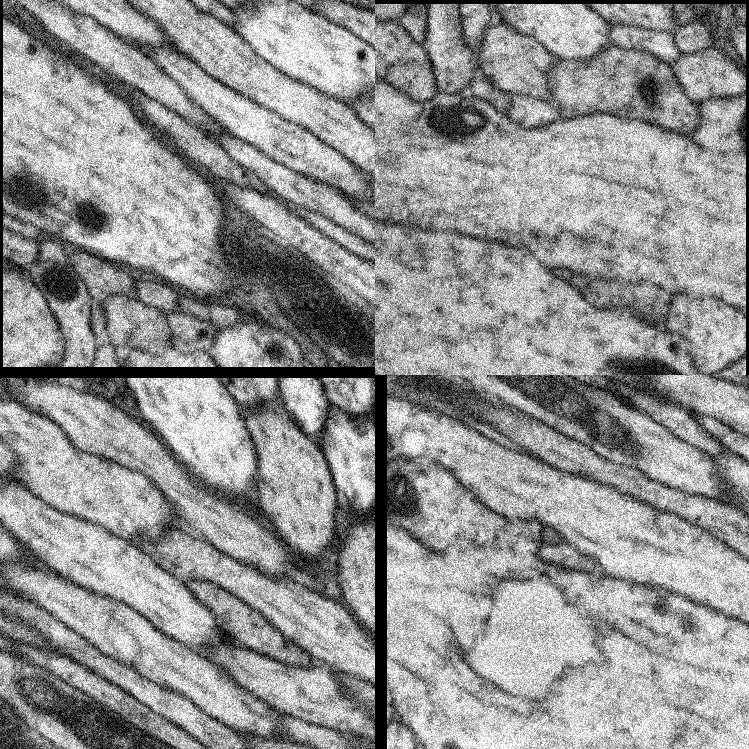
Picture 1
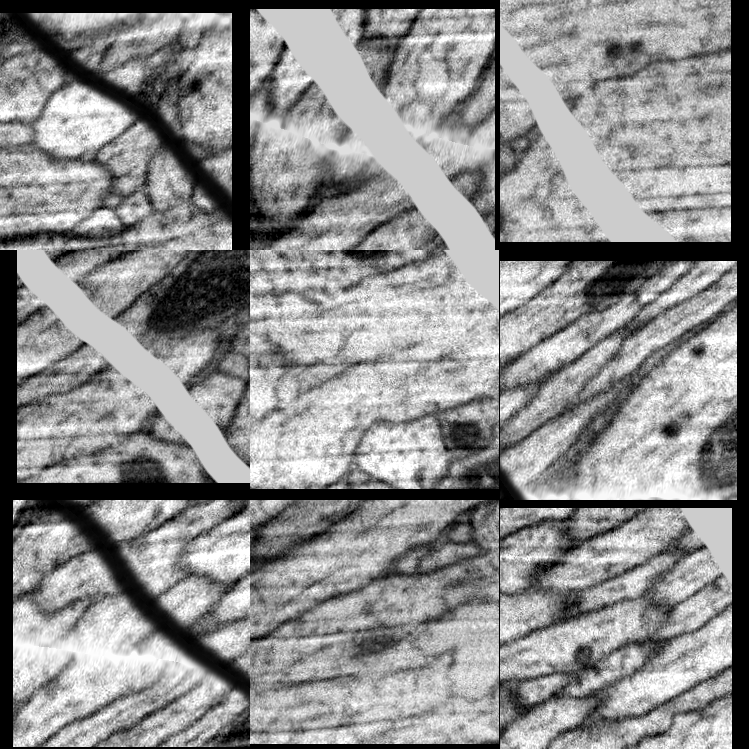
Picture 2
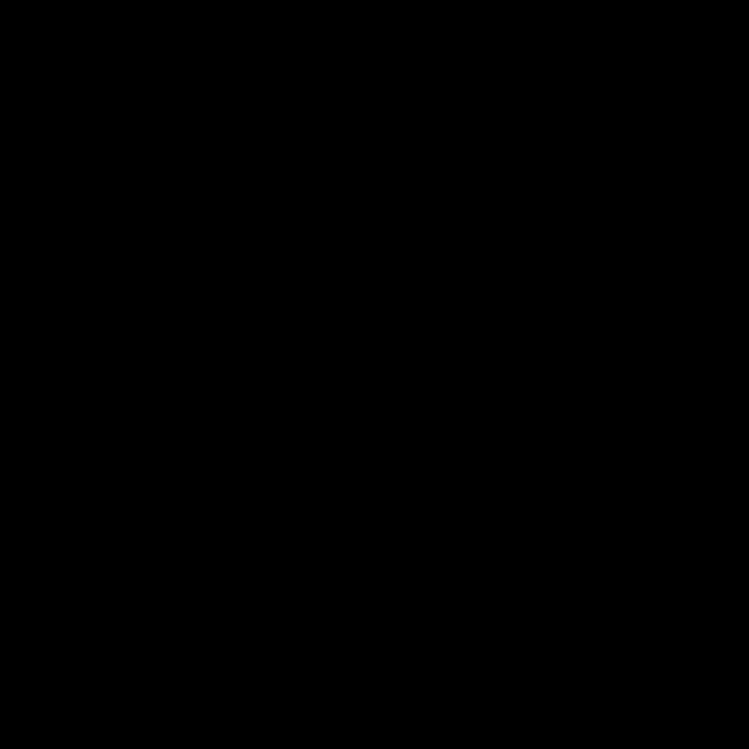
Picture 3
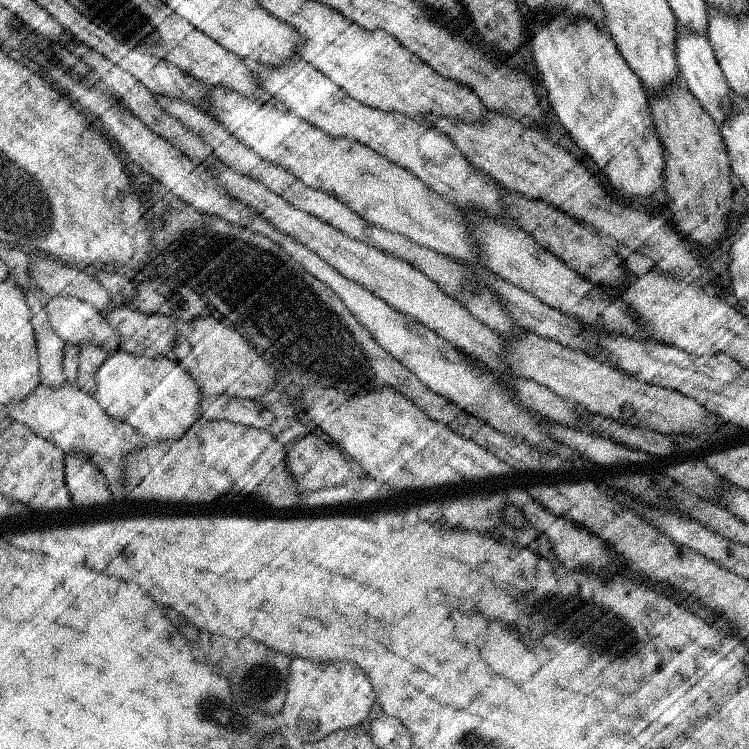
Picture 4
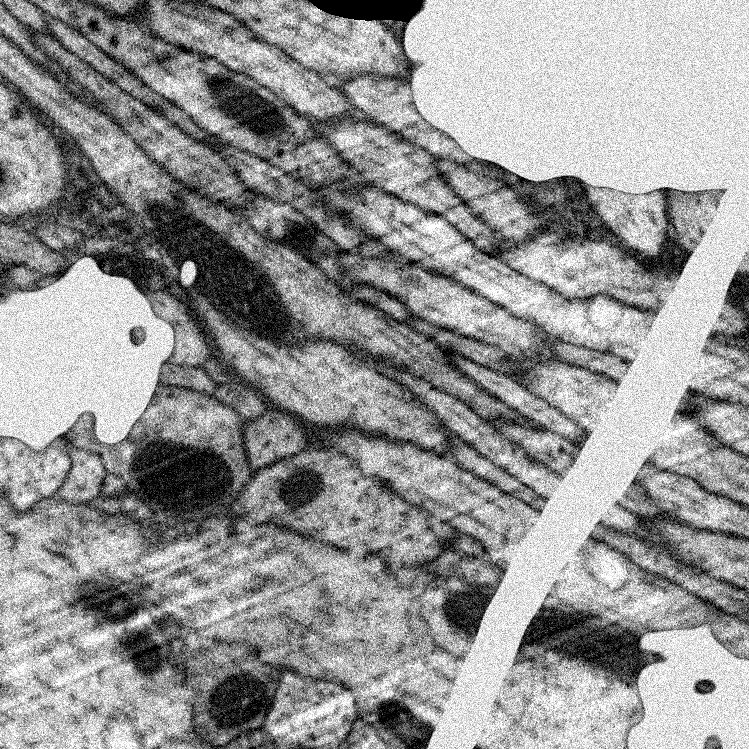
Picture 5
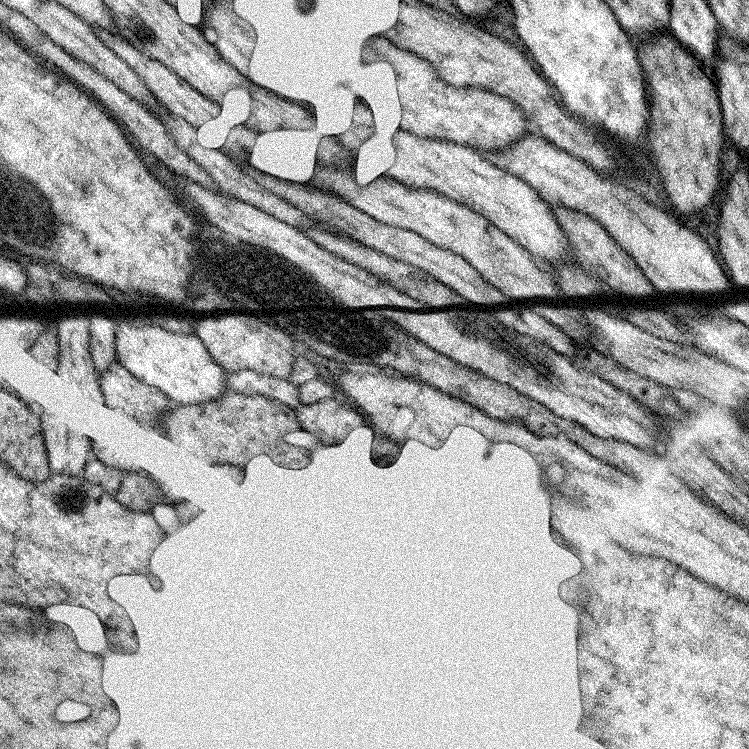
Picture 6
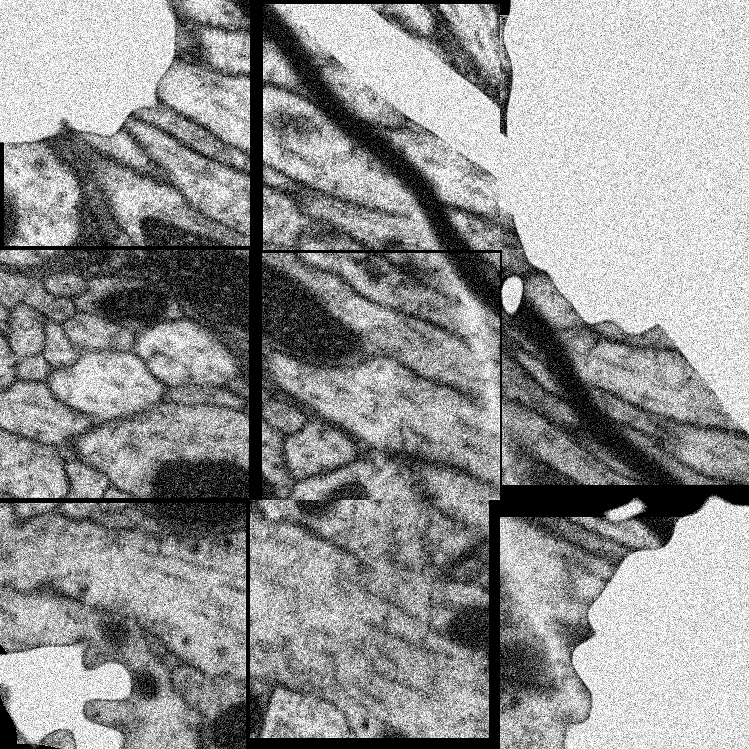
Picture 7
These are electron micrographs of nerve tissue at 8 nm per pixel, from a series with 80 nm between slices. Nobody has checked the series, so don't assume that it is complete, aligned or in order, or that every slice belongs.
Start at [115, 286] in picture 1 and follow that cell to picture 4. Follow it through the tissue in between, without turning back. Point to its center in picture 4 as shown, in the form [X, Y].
[56, 281]

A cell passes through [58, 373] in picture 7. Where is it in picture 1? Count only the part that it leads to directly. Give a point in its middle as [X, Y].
[559, 19]

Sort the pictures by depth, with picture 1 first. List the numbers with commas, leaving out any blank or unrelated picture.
1, 6, 2, 4, 7, 5

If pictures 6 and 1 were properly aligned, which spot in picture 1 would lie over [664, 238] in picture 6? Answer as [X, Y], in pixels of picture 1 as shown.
[290, 597]

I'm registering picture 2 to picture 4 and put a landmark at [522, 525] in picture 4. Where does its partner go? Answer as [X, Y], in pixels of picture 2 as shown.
[461, 545]

